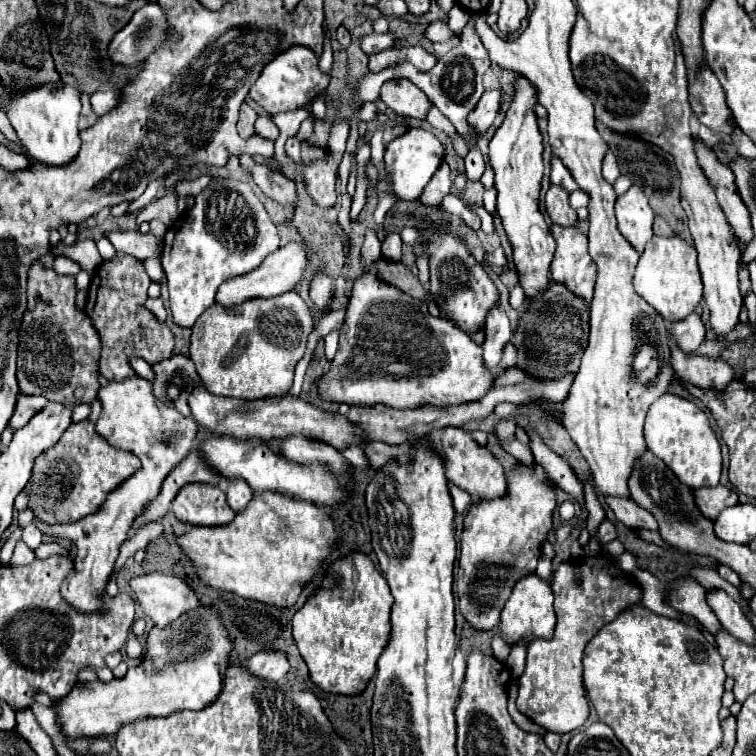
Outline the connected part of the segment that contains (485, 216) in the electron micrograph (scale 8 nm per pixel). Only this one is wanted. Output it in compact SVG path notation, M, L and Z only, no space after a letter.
M469 206L469 208L473 212L477 213L477 215L479 215L481 219L481 229L485 233L492 233L495 231L494 219L483 206L482 207Z

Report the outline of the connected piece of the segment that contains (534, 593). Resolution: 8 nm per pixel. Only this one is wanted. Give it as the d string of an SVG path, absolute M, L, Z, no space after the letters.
M527 575L519 579L501 611L501 637L507 645L515 645L519 641L533 641L533 639L551 639L555 631L555 609L553 609L553 593L547 581L539 579L537 575Z

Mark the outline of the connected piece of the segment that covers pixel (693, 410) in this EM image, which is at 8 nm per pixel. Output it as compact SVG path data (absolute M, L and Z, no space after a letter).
M675 393L661 395L649 409L645 419L647 449L653 451L663 463L679 477L681 483L699 487L717 487L721 477L721 447L711 429L707 415L697 407L693 399L683 399Z

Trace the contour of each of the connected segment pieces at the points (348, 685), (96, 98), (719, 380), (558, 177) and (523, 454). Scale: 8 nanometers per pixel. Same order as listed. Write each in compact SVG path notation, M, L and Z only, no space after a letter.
M353 551L333 561L321 587L291 619L293 639L309 667L313 683L327 693L361 693L375 675L377 659L389 641L391 605L393 595L389 591L389 583L365 553Z
M107 89L107 91L97 91L91 95L91 105L97 115L105 115L117 107L121 99L121 89Z
M673 339L669 341L669 345L673 355L673 369L679 379L717 393L721 393L735 379L733 367L729 367L721 357L713 359L703 355L685 355Z
M553 157L553 169L551 169L551 183L555 185L561 185L567 193L573 193L577 189L577 183L575 179L571 177L569 169L563 165L563 161L559 157Z
M499 441L499 445L501 445L505 451L509 451L515 459L519 459L523 465L535 469L535 457L533 457L533 451L531 451L527 445L523 445L523 443L519 443L519 441L511 441L511 443Z

